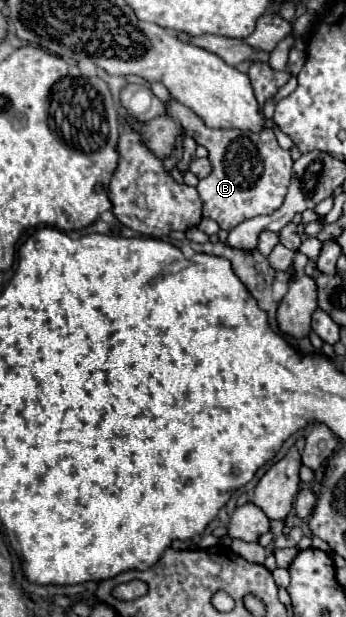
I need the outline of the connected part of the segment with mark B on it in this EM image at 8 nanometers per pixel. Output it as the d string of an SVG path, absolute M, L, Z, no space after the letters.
M167 101L167 115L177 119L185 135L195 137L199 145L209 151L211 173L199 181L197 191L203 201L203 217L209 217L219 223L221 229L231 231L241 221L271 215L283 205L289 181L293 159L289 151L281 149L275 133L265 129L263 133L249 133L239 129L209 129L191 109L185 109L179 101Z

